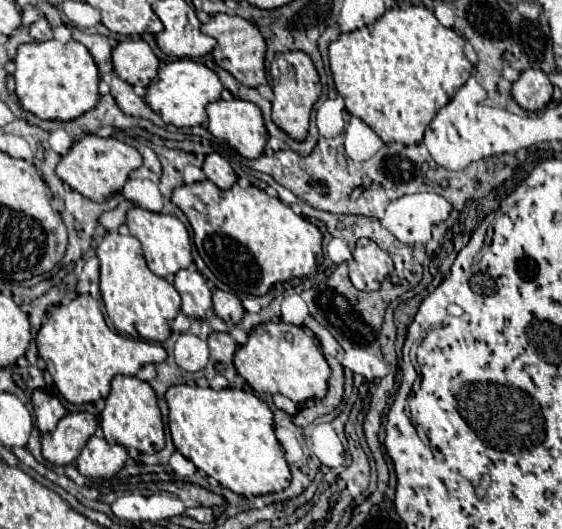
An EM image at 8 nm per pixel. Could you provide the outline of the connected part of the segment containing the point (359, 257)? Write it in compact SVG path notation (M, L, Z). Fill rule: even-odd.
M360 238L354 250L354 262L350 266L350 280L358 290L378 290L384 278L394 268L388 252L378 248L372 240Z

